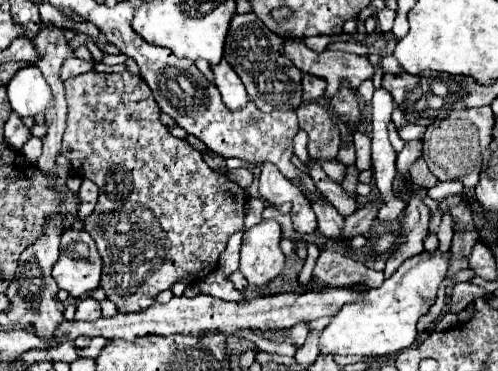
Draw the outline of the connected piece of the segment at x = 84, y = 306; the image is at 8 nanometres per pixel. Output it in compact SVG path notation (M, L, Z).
M84 298L80 300L78 308L76 308L76 320L98 320L102 314L100 314L100 302L94 300L94 298Z

